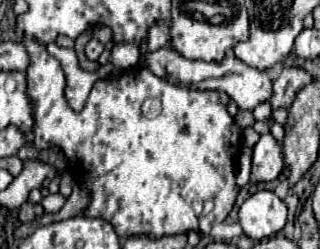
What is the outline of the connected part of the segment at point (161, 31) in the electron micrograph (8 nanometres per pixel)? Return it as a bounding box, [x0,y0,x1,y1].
[147,23,169,51]

